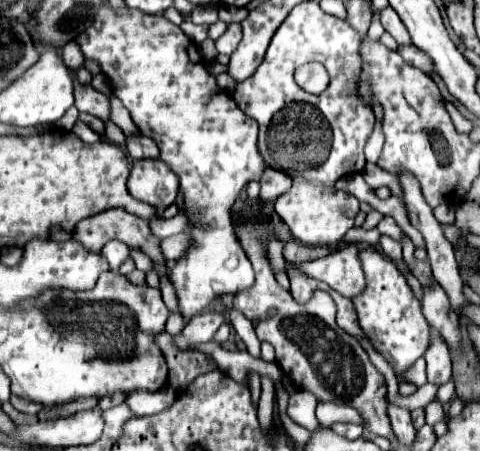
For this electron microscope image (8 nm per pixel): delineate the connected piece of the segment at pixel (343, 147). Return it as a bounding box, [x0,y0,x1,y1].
[234,1,374,187]

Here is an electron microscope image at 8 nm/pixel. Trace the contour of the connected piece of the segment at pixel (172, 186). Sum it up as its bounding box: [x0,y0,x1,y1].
[128,159,178,211]

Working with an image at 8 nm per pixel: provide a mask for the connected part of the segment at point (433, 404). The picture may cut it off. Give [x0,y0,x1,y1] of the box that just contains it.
[424,397,444,425]

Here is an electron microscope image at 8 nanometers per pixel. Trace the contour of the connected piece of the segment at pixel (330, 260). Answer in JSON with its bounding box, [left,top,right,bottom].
[294,245,364,297]

